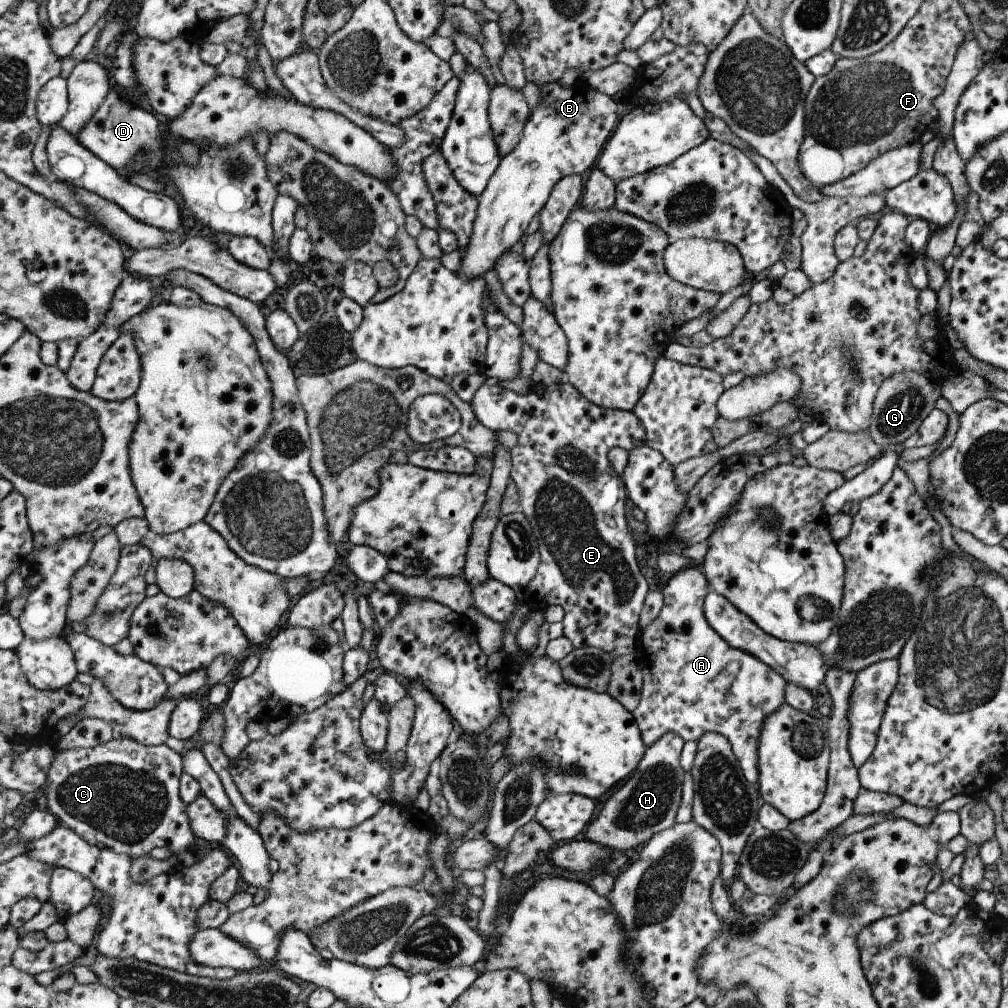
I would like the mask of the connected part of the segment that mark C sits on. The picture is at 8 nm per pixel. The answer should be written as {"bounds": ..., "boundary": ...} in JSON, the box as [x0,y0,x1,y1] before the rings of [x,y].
{"bounds":[46,737,202,858],"boundary":[[[121,737],[120,739],[113,739],[106,743],[101,743],[96,747],[61,749],[58,745],[54,747],[55,754],[48,772],[48,781],[46,782],[46,796],[47,810],[52,812],[59,820],[59,824],[67,825],[70,829],[76,831],[89,844],[102,849],[114,850],[117,854],[126,854],[131,858],[139,858],[139,856],[150,855],[155,848],[168,848],[175,857],[179,856],[185,851],[195,850],[202,842],[196,838],[196,833],[190,825],[190,818],[188,815],[188,805],[184,798],[180,795],[180,778],[184,773],[184,758],[180,753],[175,752],[167,746],[162,745],[146,745],[145,743],[137,742],[137,739],[129,737]]]}

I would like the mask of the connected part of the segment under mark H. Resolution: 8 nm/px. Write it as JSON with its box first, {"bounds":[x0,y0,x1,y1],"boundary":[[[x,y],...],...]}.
{"bounds":[584,731,684,850],"boundary":[[[667,731],[650,747],[646,747],[629,778],[616,788],[601,806],[599,814],[588,824],[584,838],[601,843],[609,850],[629,850],[645,844],[657,831],[671,828],[680,803],[680,788],[684,775],[679,764],[683,743],[678,734]]]}

